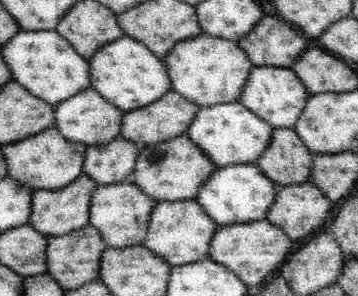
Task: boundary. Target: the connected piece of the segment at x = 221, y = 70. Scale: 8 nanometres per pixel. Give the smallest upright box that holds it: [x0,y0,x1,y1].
[163,33,254,107]

